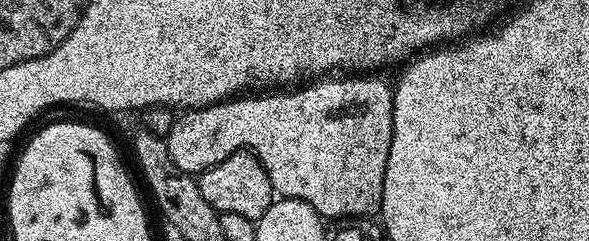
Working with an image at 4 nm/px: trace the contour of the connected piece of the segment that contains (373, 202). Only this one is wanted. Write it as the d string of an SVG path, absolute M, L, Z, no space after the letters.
M322 76L300 88L289 88L284 92L249 92L244 96L229 98L225 102L217 102L213 106L204 106L198 110L185 110L176 115L173 127L167 135L171 157L183 172L196 176L215 165L219 161L219 156L226 158L240 150L248 150L250 154L256 156L259 164L263 164L267 172L267 180L271 180L273 185L274 195L303 200L311 204L311 208L315 208L315 212L319 212L326 220L356 220L376 215L381 209L383 172L387 168L387 152L391 152L391 136L393 135L393 86L377 77L381 76Z

